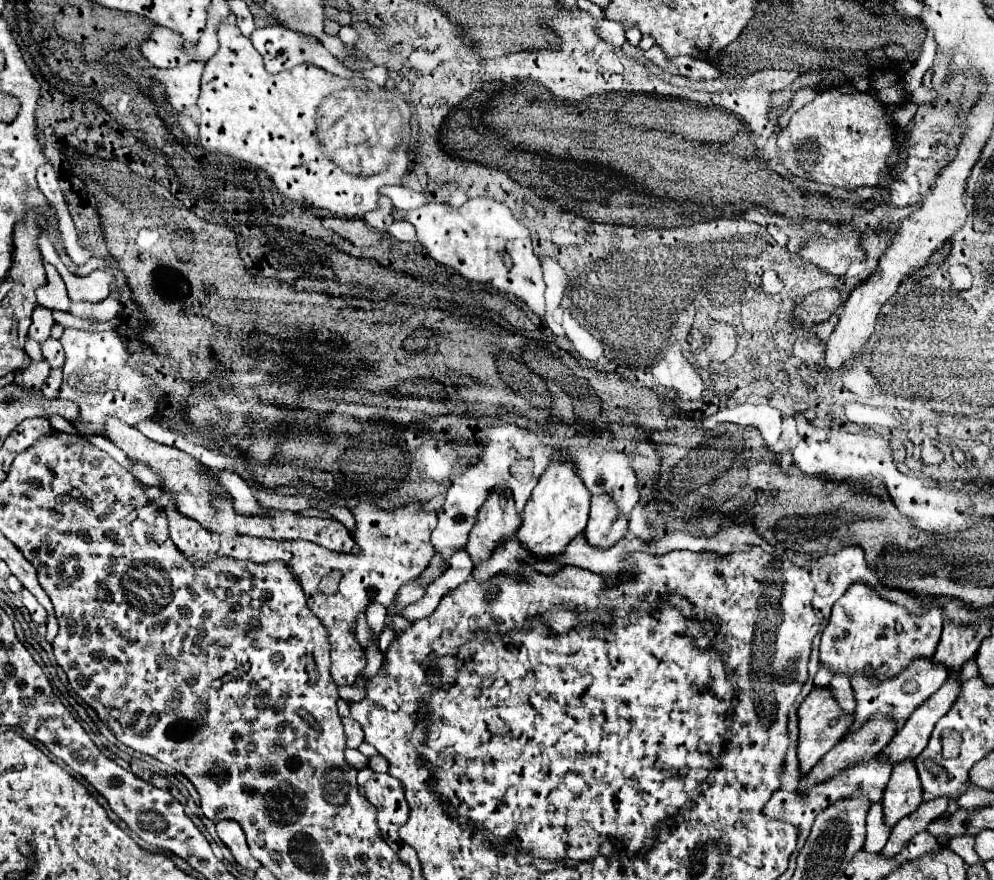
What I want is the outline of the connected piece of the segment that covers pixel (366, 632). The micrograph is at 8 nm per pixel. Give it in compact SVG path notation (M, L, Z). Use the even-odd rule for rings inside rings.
M362 613L362 617L358 617L358 625L356 625L356 637L358 637L358 643L362 645L362 647L366 647L368 643L370 643L370 637L372 637L372 633L370 633L370 629L368 629L368 625L366 625L366 619L364 619L364 613Z

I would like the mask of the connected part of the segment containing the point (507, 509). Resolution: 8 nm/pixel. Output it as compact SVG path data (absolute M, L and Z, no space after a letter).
M498 489L486 495L484 505L478 511L476 523L470 531L466 551L474 565L486 559L498 541L504 541L520 527L520 517L514 509L514 499L498 493Z

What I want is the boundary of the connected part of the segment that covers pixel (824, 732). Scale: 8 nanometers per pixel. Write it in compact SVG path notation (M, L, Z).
M814 687L812 693L808 693L808 697L802 701L802 705L798 709L798 717L800 717L798 759L802 765L802 773L808 773L816 765L816 761L820 761L822 755L826 755L844 737L844 733L854 723L854 713L842 711L842 707L838 705L830 687Z

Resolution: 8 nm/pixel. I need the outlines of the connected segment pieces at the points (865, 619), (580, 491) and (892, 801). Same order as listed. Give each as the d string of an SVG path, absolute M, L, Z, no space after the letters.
M856 581L832 607L832 617L820 643L820 661L834 673L854 675L872 665L872 669L884 669L886 677L894 677L912 659L934 655L942 635L942 621L942 607L912 615L906 607L882 599L868 583Z
M552 461L538 479L538 485L534 487L526 503L518 539L528 551L538 557L554 557L564 553L570 539L586 529L590 497L592 493L586 489L584 481L578 475L578 467L572 461Z
M904 759L894 765L882 797L886 825L890 827L896 825L896 821L910 815L920 803L922 803L922 785L916 763L912 759Z

